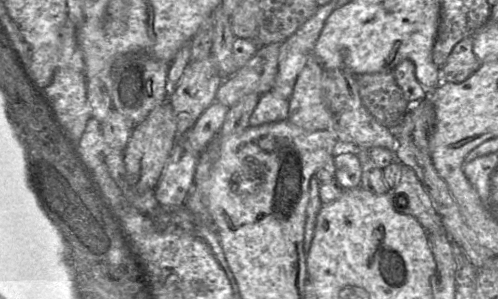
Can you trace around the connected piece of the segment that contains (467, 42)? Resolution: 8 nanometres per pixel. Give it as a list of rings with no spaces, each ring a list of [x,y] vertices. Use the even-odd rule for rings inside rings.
[[[473,35],[458,42],[441,68],[442,82],[460,83],[470,77],[481,65],[473,52]]]

